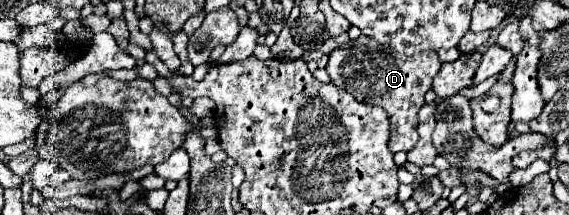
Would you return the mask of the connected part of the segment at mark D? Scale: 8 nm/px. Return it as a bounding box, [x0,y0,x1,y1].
[326,36,442,152]

